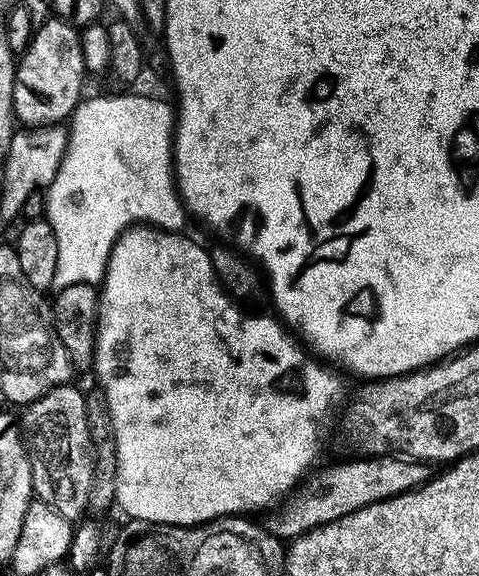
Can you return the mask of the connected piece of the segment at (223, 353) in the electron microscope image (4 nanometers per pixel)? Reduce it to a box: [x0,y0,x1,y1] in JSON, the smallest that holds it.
[92,227,346,527]

